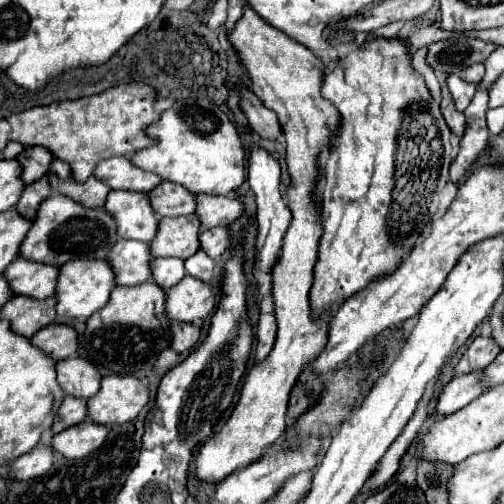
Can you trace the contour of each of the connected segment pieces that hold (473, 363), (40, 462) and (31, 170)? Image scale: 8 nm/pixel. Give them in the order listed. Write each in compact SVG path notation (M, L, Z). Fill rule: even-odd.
M476 337L464 351L462 359L456 365L456 375L464 375L464 373L474 373L474 371L482 371L484 367L488 367L496 355L500 353L500 347L492 341L492 337Z
M40 443L36 445L36 449L32 449L32 453L24 453L24 457L16 459L10 465L10 475L12 479L18 481L40 477L52 467L52 459L54 459L54 449L46 443Z
M28 147L24 153L18 155L18 161L24 165L22 179L26 185L38 181L48 173L48 165L52 163L54 155L44 147Z

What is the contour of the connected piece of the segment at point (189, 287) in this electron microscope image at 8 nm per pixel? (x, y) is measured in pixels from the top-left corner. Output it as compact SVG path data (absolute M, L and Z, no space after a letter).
M188 275L178 285L168 289L166 299L166 311L170 319L178 321L200 321L208 317L216 305L212 287Z

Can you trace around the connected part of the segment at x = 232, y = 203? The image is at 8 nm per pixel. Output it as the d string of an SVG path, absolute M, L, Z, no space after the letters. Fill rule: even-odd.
M198 195L196 199L198 207L196 207L196 213L202 221L202 229L212 229L212 227L226 227L230 223L234 223L238 217L242 217L244 213L244 203L240 203L238 197L216 197L216 195Z

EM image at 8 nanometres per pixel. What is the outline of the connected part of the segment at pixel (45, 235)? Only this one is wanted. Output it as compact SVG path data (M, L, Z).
M52 195L46 201L42 201L38 215L34 219L32 229L28 231L20 257L32 259L32 261L42 261L48 265L64 265L72 259L106 259L108 257L108 241L110 249L118 241L116 233L116 221L106 209L88 209L80 205L78 201L72 201L70 197L64 195Z

